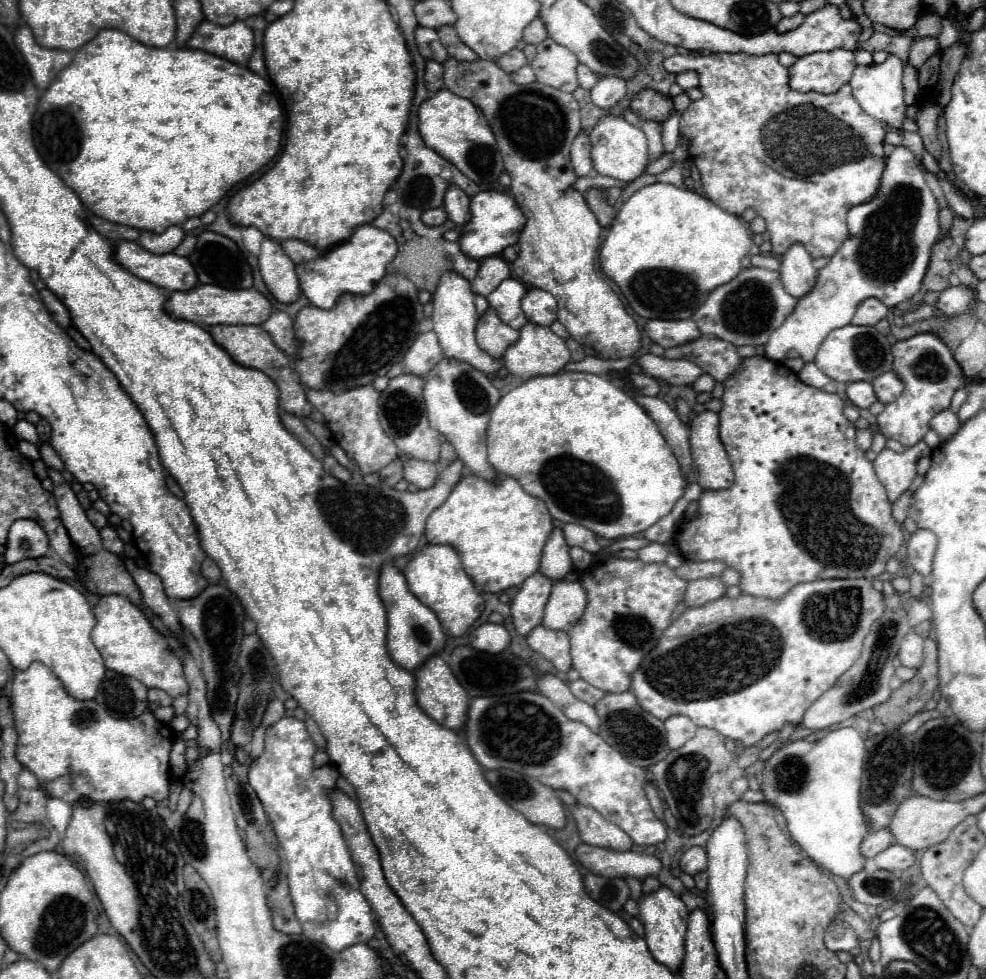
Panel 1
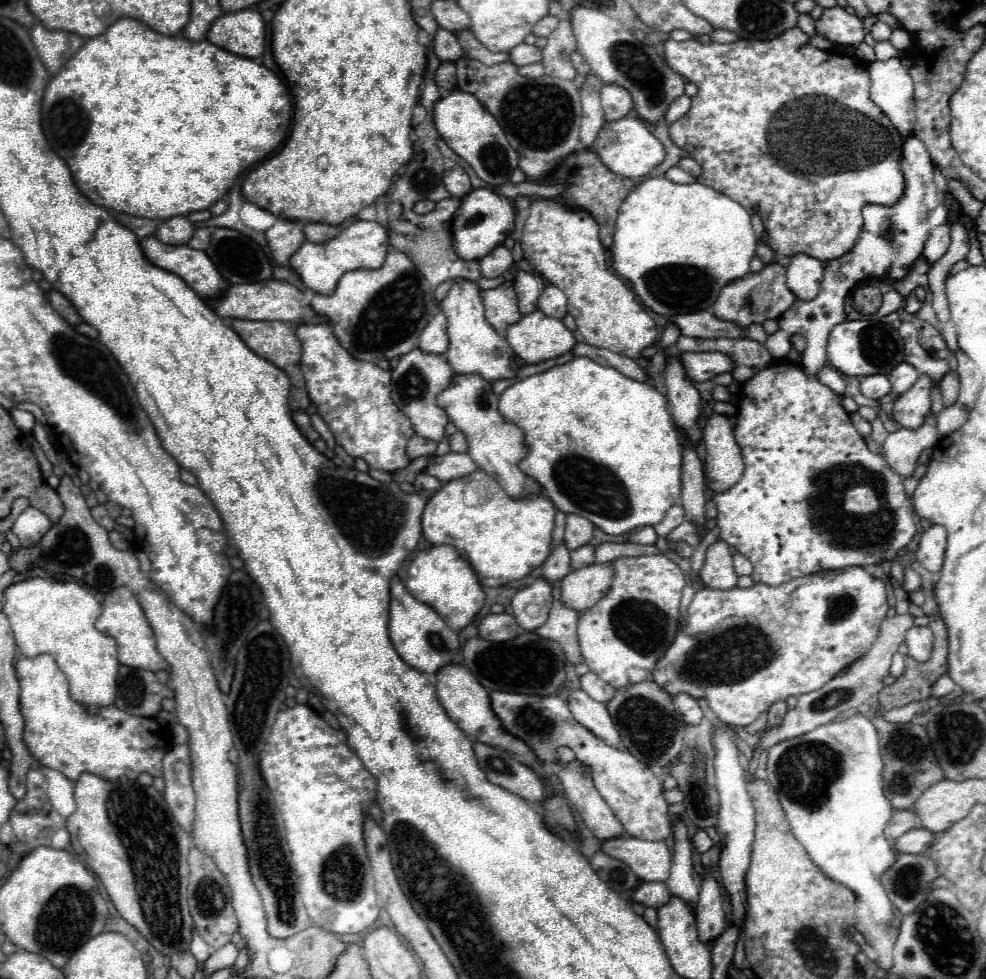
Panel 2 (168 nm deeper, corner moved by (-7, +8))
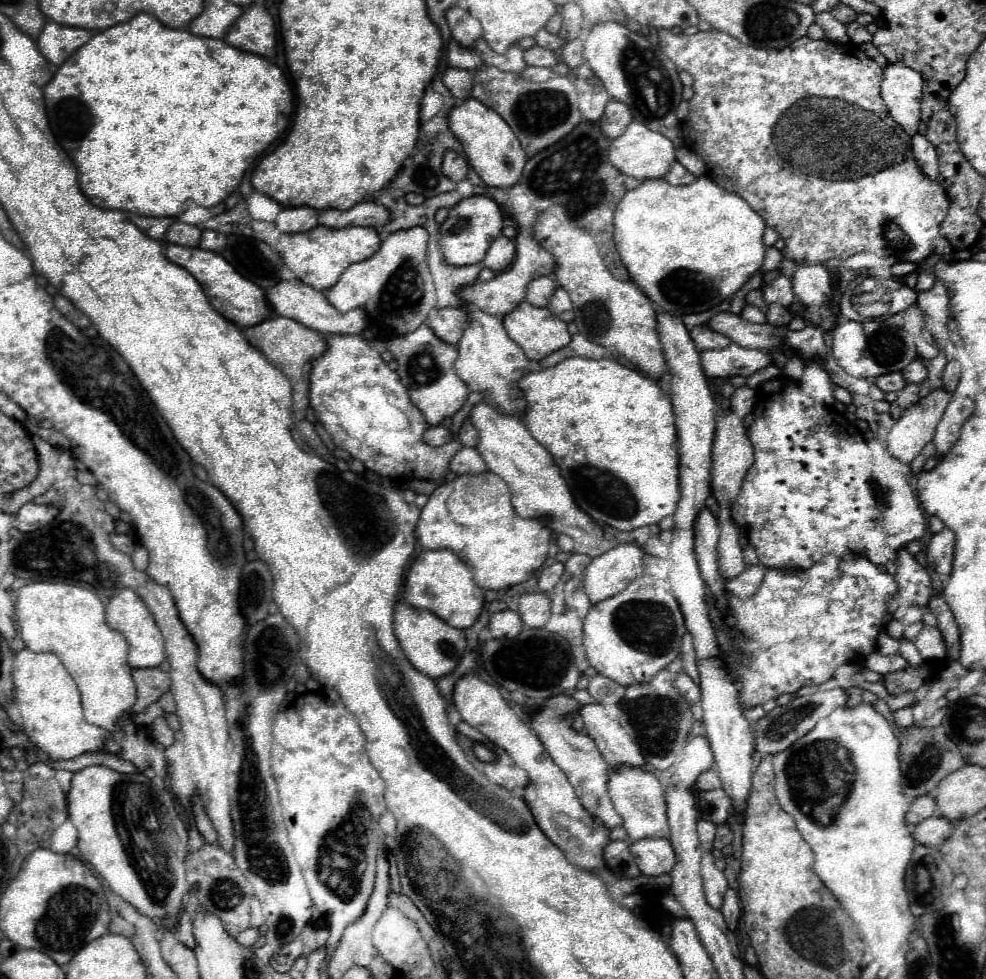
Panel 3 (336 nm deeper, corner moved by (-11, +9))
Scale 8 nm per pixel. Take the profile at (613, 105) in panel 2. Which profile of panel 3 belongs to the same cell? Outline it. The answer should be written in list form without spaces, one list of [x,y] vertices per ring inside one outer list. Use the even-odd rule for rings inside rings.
[[[609,100],[607,106],[605,106],[605,114],[603,118],[599,120],[599,126],[601,130],[609,136],[609,138],[617,138],[625,128],[627,124],[633,120],[631,116],[631,108],[625,104],[625,102],[619,102],[619,100]]]

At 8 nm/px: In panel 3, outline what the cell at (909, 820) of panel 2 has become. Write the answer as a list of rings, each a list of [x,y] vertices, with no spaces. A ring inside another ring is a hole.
[[[923,796],[923,798],[917,798],[917,800],[909,806],[909,810],[907,810],[907,814],[905,814],[905,822],[907,822],[909,826],[915,826],[915,824],[919,824],[921,820],[931,818],[931,816],[935,816],[935,814],[937,814],[937,810],[935,810],[935,800],[933,800],[931,796]]]

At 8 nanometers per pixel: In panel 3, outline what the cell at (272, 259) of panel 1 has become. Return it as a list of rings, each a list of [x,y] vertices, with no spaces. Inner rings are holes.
[[[301,206],[301,208],[285,208],[275,220],[279,232],[309,232],[317,226],[317,210]]]

